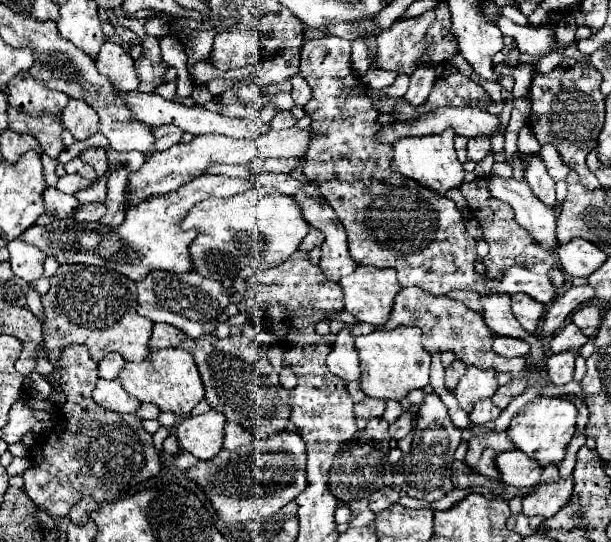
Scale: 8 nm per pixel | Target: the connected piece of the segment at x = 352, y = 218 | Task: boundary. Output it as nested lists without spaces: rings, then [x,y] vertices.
[[[334,35],[306,41],[300,55],[300,75],[312,87],[312,99],[304,107],[306,115],[312,119],[312,137],[306,151],[304,173],[306,179],[316,179],[320,193],[342,221],[348,235],[350,255],[358,265],[392,267],[398,271],[398,281],[402,287],[420,287],[432,295],[446,295],[452,289],[472,289],[478,293],[526,293],[544,305],[550,305],[556,299],[558,289],[554,283],[546,275],[534,275],[526,267],[508,269],[500,281],[474,273],[476,241],[468,235],[462,213],[454,201],[444,195],[436,195],[436,191],[428,191],[428,187],[420,187],[420,183],[412,183],[412,179],[404,179],[404,175],[392,171],[393,147],[388,143],[376,143],[376,131],[380,131],[384,125],[376,121],[378,111],[372,107],[366,87],[356,83],[358,77],[354,75],[350,63],[350,41]]]

